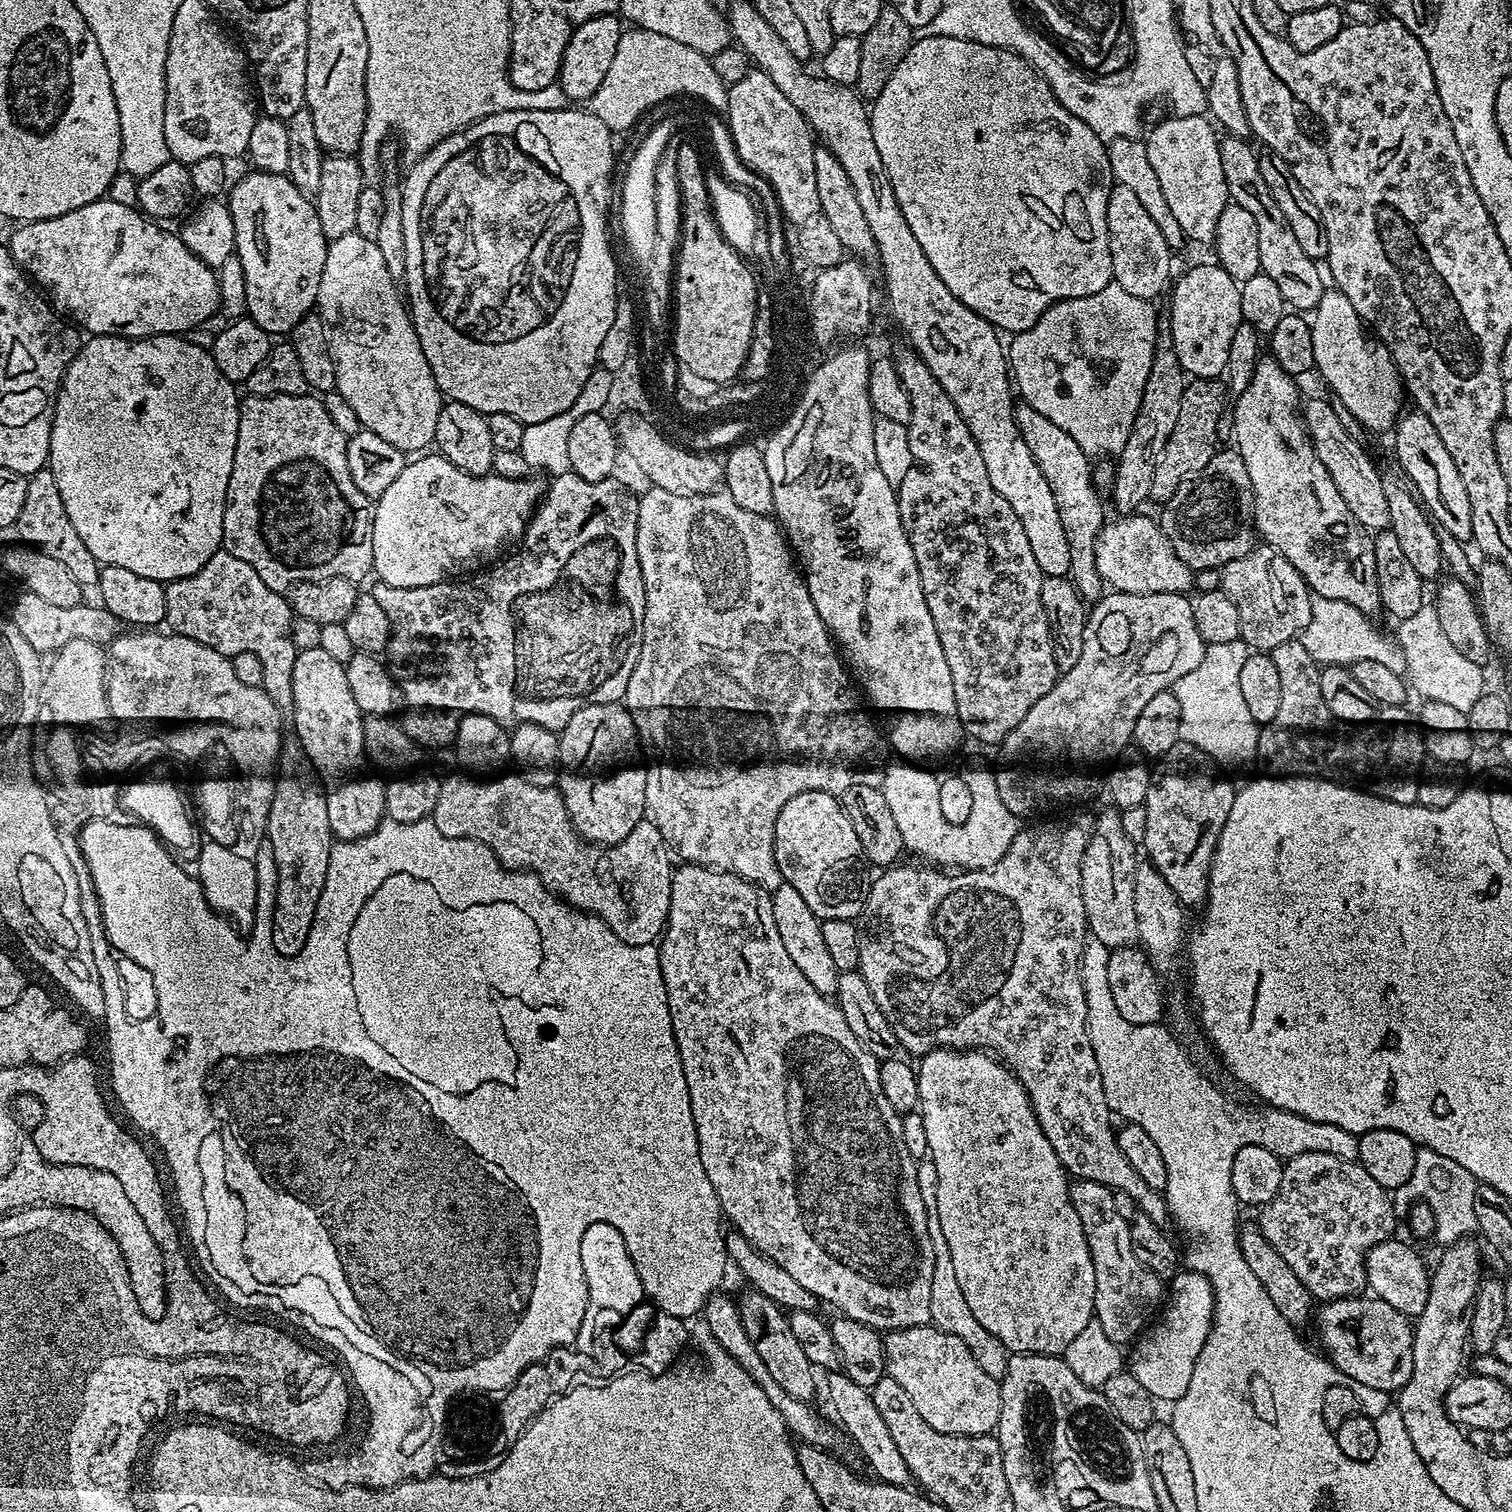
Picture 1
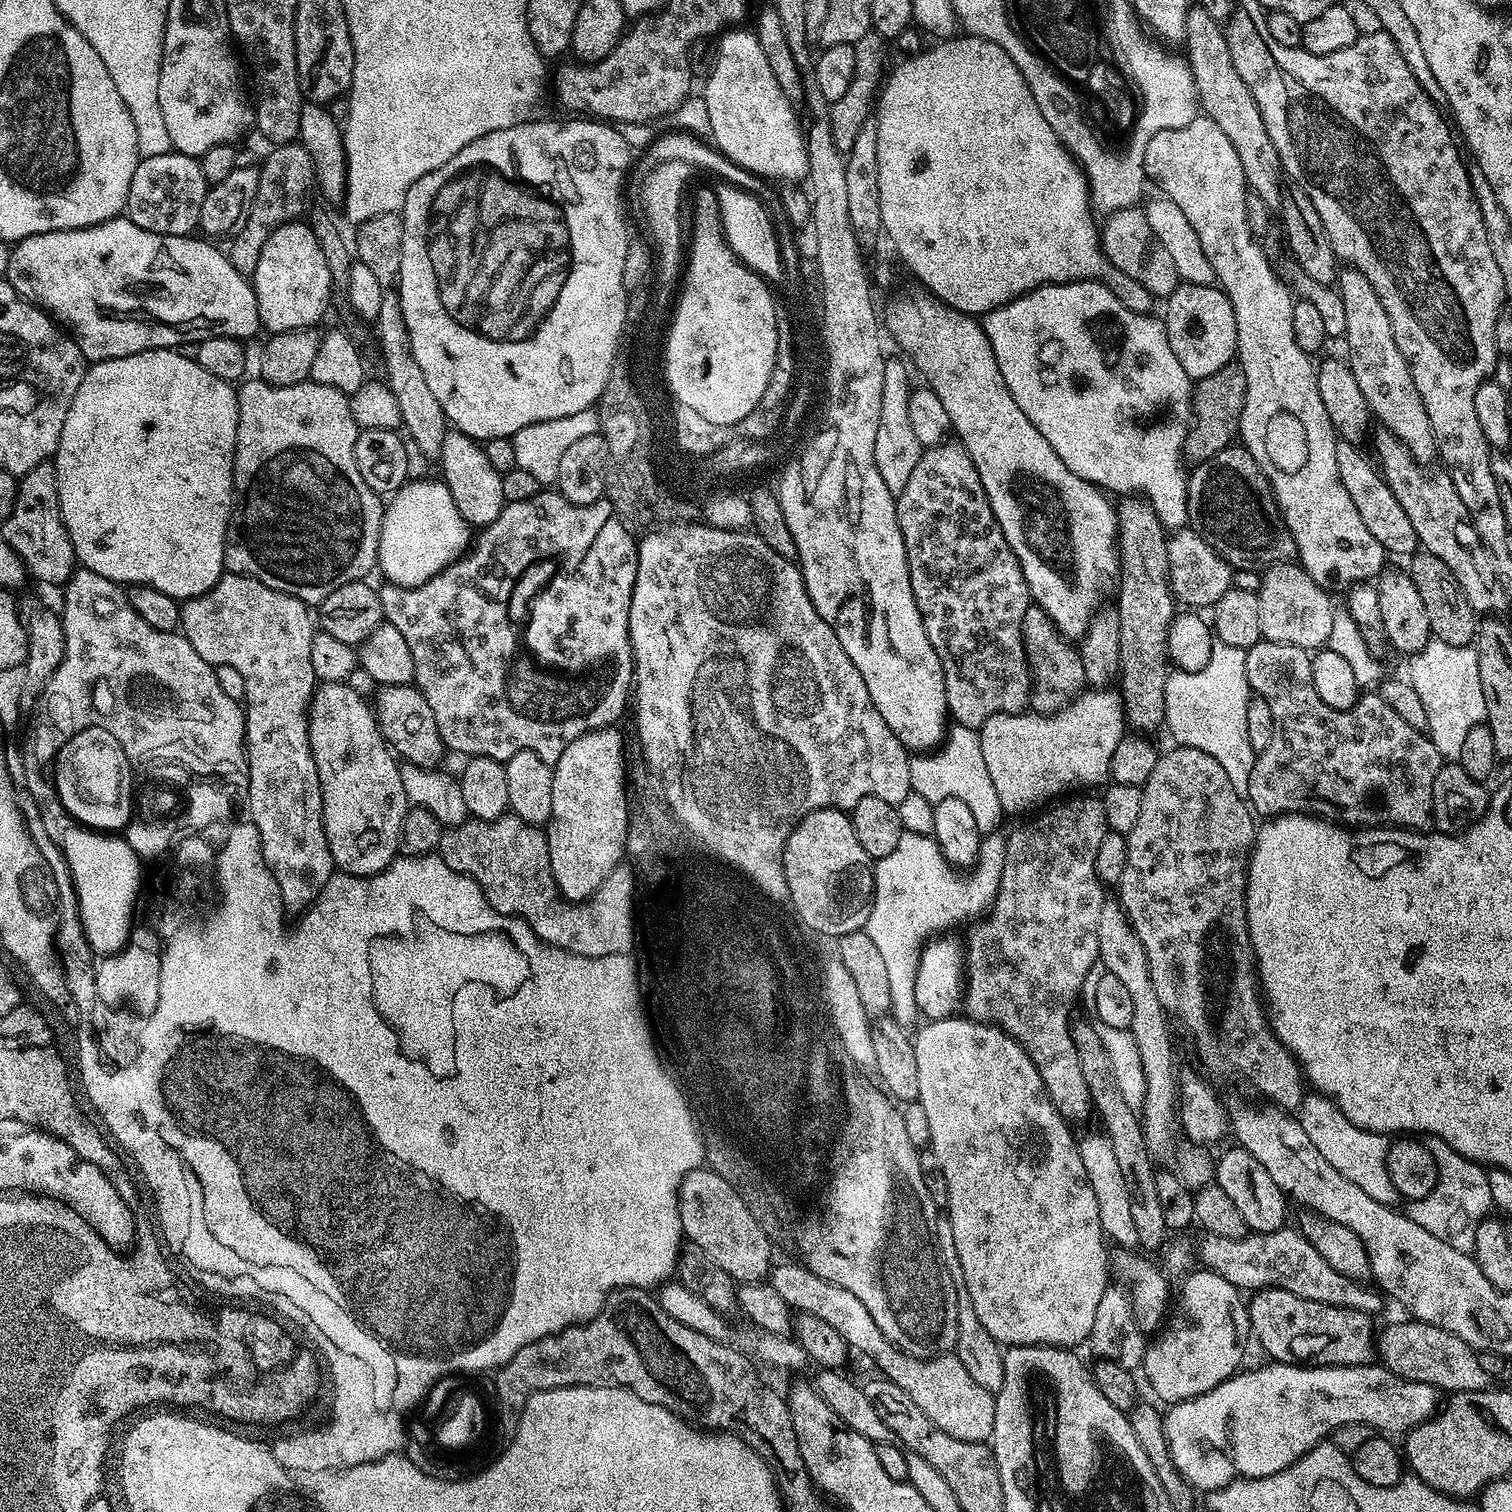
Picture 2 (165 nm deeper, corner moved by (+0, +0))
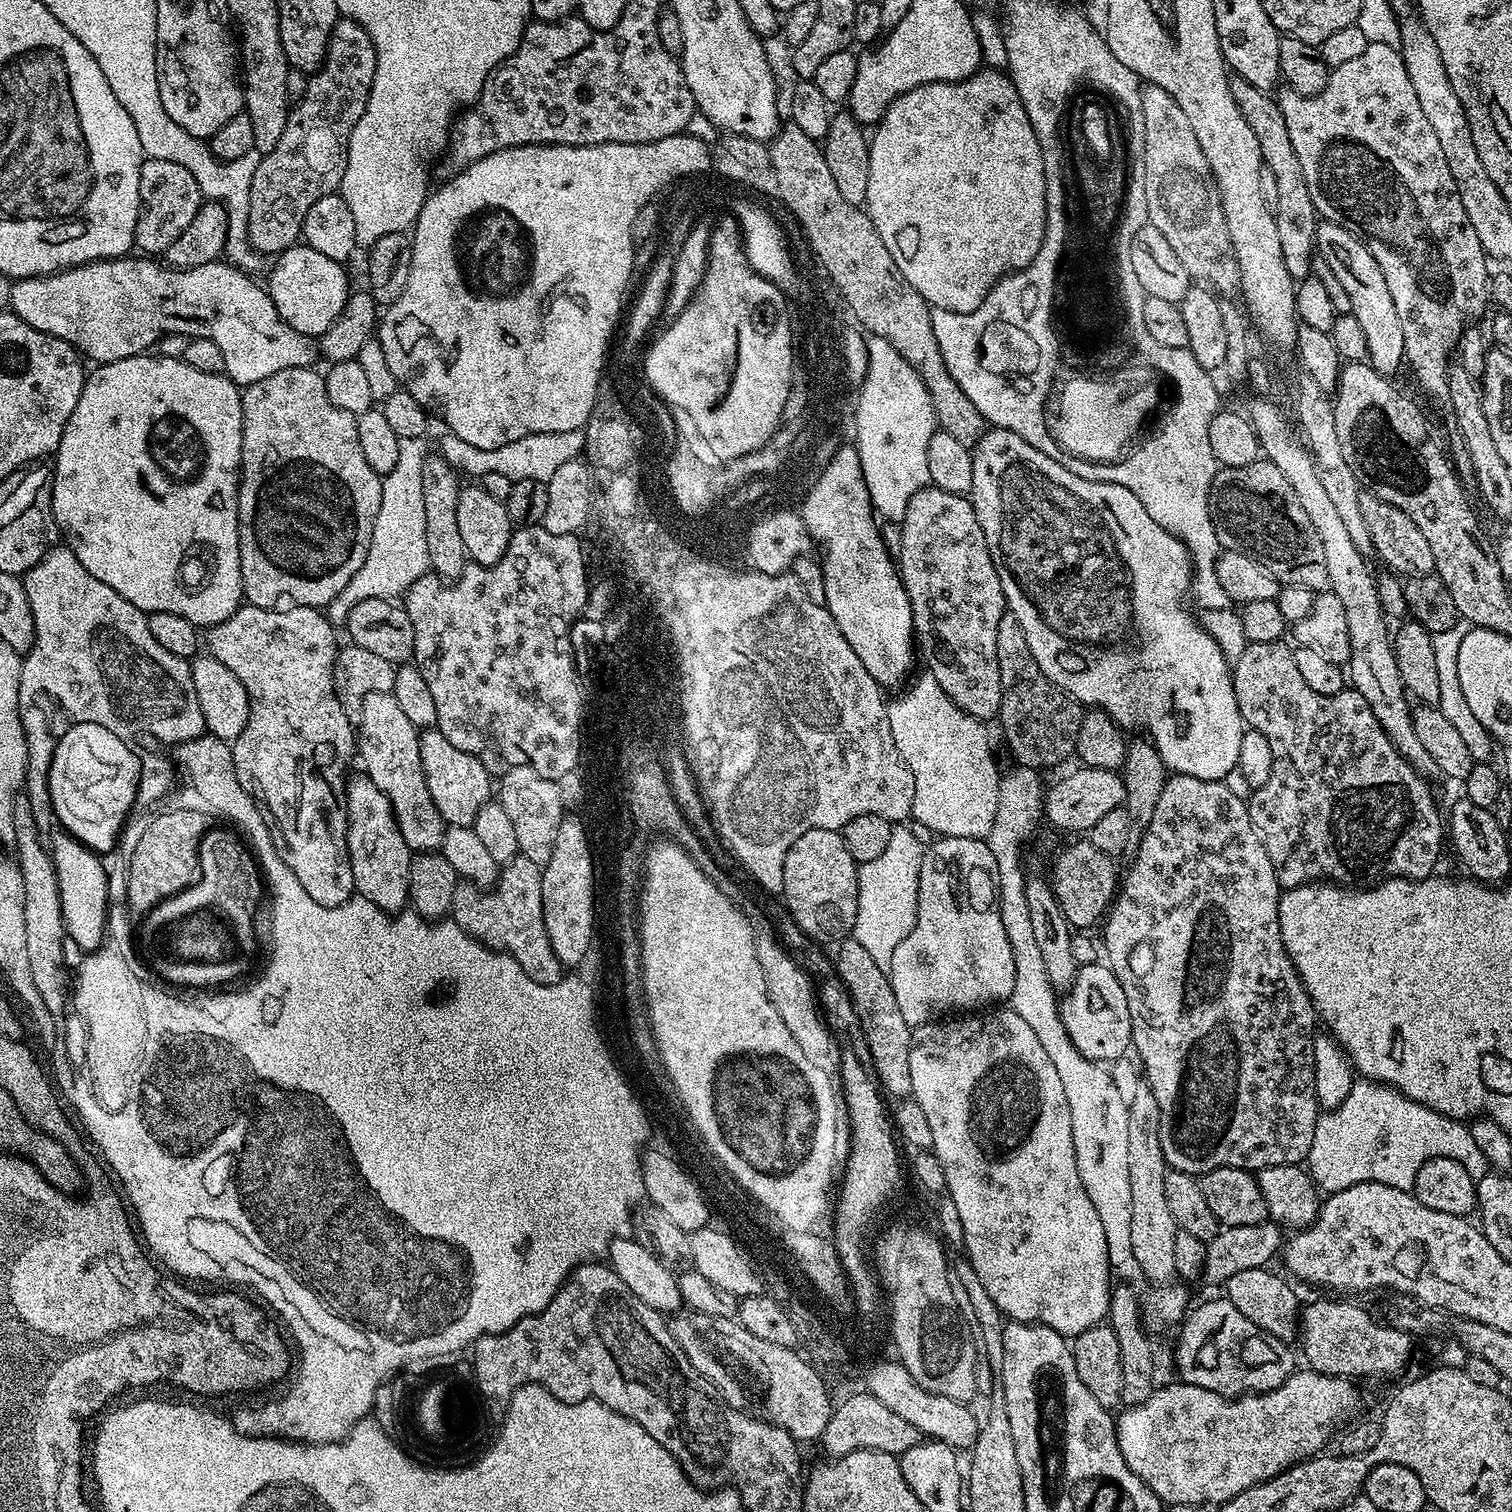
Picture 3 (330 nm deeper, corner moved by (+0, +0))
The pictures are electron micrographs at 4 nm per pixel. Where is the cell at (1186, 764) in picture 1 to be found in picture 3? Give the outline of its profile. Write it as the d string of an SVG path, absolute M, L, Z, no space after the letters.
M1169 775L1162 786L1154 818L1139 840L1136 861L1129 866L1128 873L1123 873L1118 895L1103 923L1104 948L1108 951L1106 963L1118 978L1122 994L1126 994L1126 1006L1130 1006L1132 1048L1144 1063L1143 1079L1150 1086L1154 1098L1158 1098L1158 1110L1162 1114L1162 1152L1169 1169L1199 1178L1205 1172L1219 1168L1259 1170L1283 1164L1303 1165L1314 1142L1318 1119L1317 1041L1312 1040L1316 1024L1318 1028L1318 1013L1312 1007L1312 999L1284 948L1280 929L1282 889L1270 862L1270 854L1266 854L1266 846L1262 846L1254 830L1246 801L1238 798L1238 794L1234 794L1234 790L1230 790L1224 780Z

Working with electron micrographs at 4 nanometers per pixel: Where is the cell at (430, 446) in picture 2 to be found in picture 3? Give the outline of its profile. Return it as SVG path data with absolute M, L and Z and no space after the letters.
M425 455L422 466L422 506L426 510L426 554L431 571L437 576L445 578L455 578L464 569L466 563L466 553L462 546L462 533L458 530L458 494L462 487L461 481L456 481L458 477L457 469L453 468L443 455Z

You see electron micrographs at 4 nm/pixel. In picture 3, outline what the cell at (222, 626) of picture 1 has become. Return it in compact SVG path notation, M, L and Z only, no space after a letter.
M245 603L237 612L230 614L230 618L212 625L206 632L206 652L207 655L218 658L222 666L227 666L230 671L238 677L238 682L246 686L246 694L250 702L250 714L242 734L238 734L236 739L231 741L232 761L234 770L238 774L238 782L242 782L242 790L250 794L250 798L256 800L256 805L260 808L262 818L266 818L268 833L272 839L272 844L276 848L276 853L294 870L294 875L298 877L298 882L302 882L302 890L318 902L318 906L330 906L337 908L342 902L346 902L355 893L354 870L350 870L350 854L346 846L346 830L348 829L348 815L344 809L344 789L346 787L346 775L344 771L348 768L348 763L354 760L354 753L357 751L357 733L346 718L342 706L336 697L336 687L334 687L334 662L338 651L336 644L336 632L333 621L318 608L301 608L292 606L287 609L289 612L280 612L276 608L259 608L250 603Z

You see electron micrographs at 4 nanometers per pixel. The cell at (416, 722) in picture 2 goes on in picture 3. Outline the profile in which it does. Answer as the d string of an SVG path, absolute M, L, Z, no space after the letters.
M435 726L423 729L419 737L421 766L438 814L445 825L470 828L478 810L482 810L494 792L494 780L488 768L482 766L478 758L458 750L458 746L453 746Z

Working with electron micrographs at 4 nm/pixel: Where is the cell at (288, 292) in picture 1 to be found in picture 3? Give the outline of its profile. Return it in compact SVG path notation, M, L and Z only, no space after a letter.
M297 242L275 257L276 265L266 279L266 287L278 314L294 330L319 338L344 312L350 295L345 265L332 261L326 254L320 254L305 242Z

